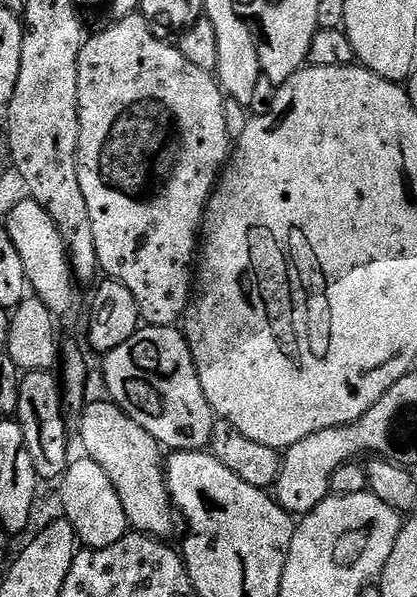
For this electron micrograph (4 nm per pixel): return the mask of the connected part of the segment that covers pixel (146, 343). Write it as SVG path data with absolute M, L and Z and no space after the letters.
M172 326L141 327L103 360L104 384L111 403L117 404L165 449L199 452L211 445L218 420L202 390L196 362L183 331Z

